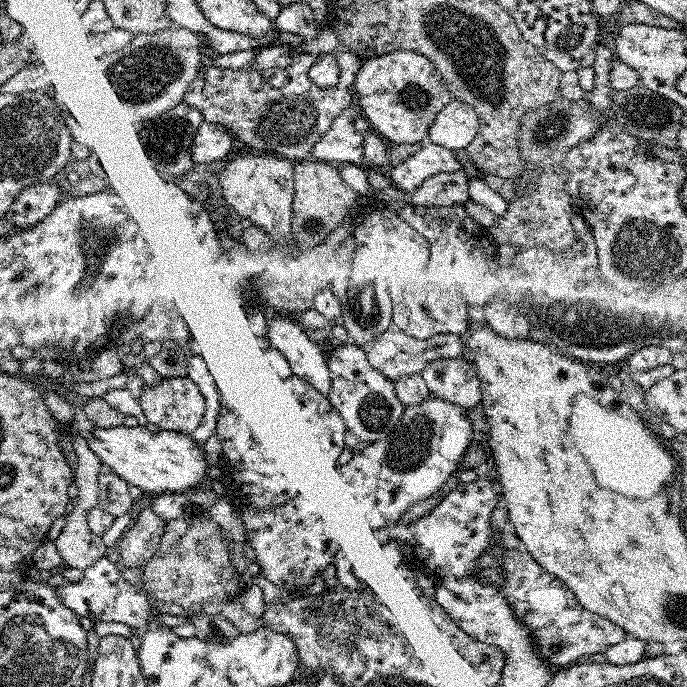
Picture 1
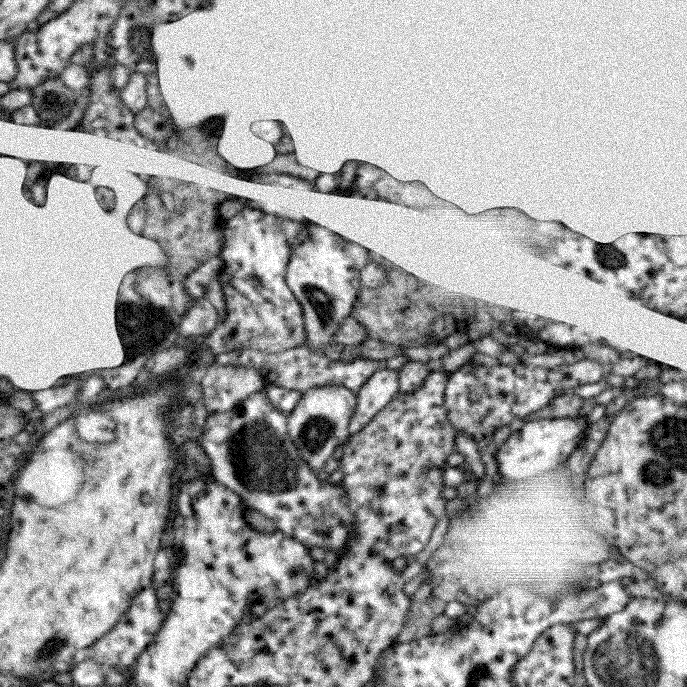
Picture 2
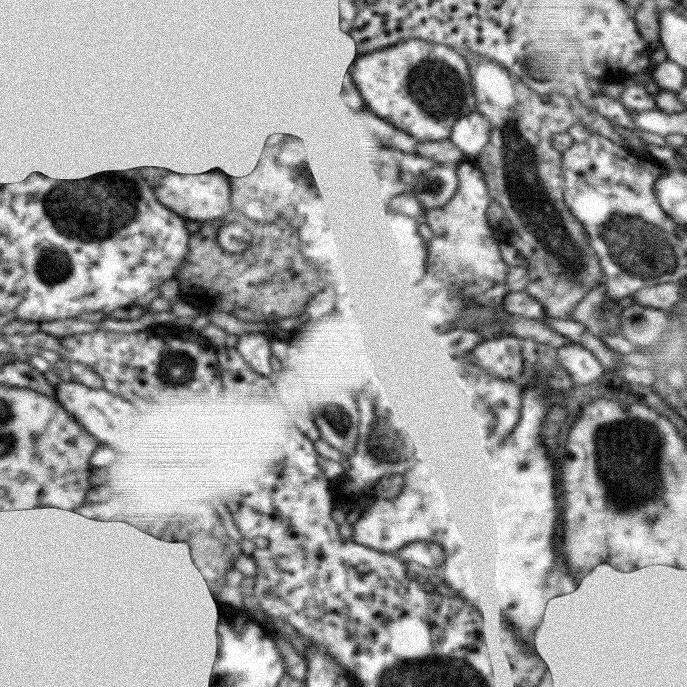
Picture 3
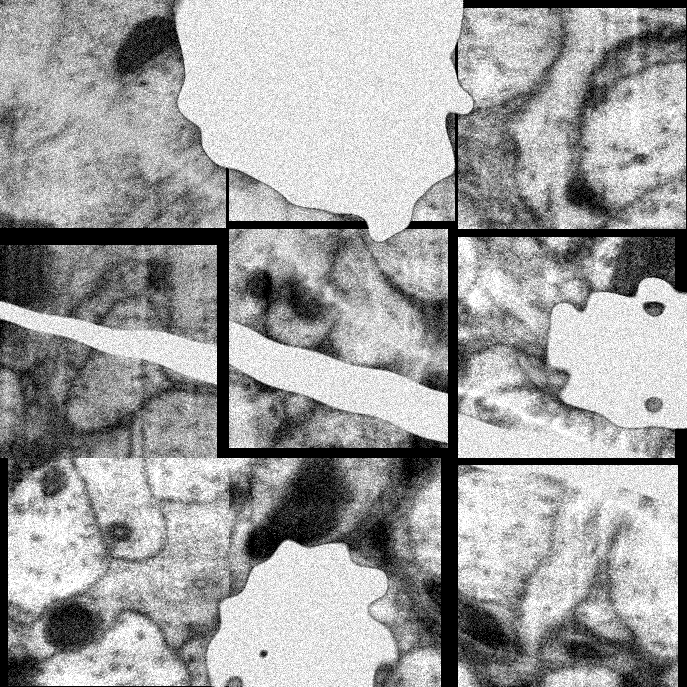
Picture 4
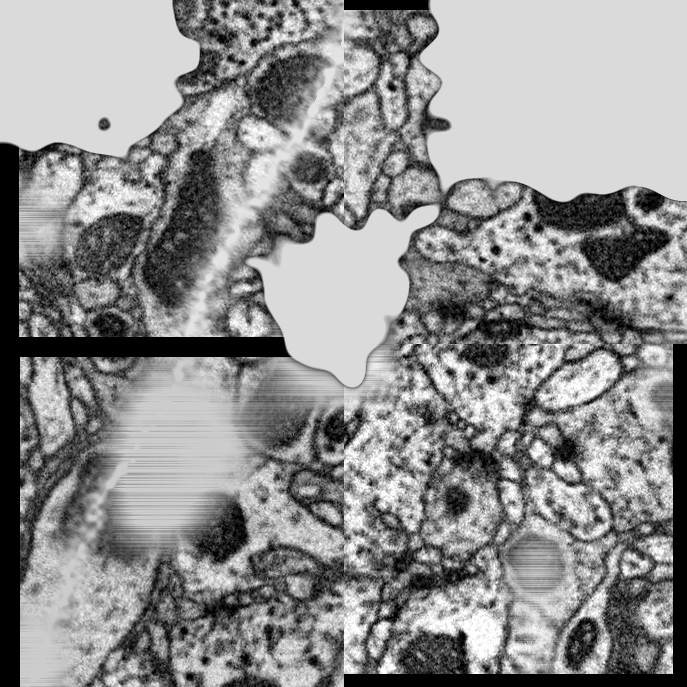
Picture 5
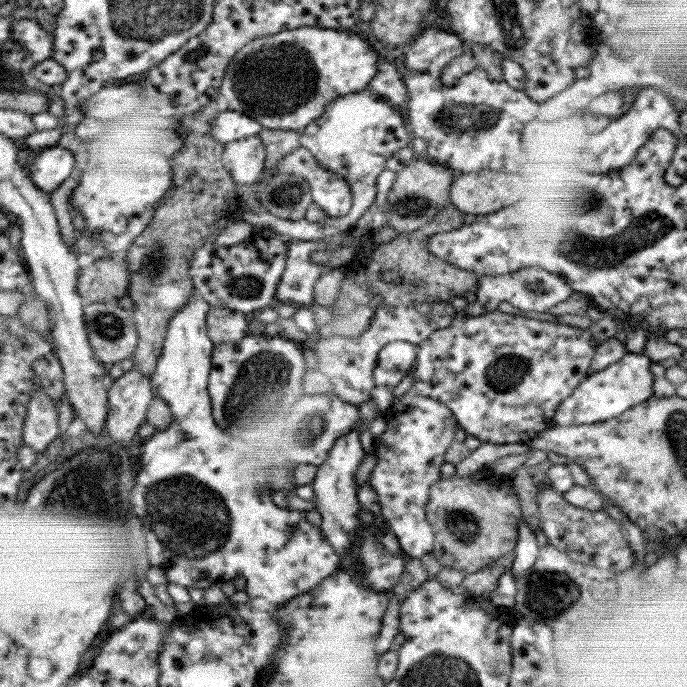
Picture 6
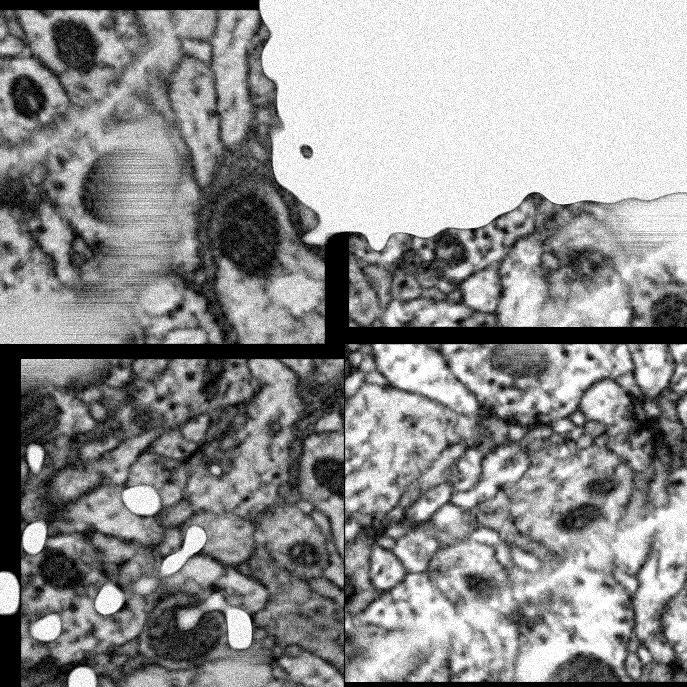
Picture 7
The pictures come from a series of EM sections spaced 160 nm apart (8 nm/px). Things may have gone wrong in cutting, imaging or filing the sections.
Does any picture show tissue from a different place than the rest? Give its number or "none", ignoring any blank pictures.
4

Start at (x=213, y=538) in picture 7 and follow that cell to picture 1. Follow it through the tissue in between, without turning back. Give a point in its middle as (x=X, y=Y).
(x=258, y=188)

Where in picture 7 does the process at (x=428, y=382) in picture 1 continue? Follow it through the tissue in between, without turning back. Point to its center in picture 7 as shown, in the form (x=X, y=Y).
(x=480, y=291)

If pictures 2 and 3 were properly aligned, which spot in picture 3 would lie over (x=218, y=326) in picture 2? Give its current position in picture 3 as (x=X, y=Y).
(x=508, y=314)

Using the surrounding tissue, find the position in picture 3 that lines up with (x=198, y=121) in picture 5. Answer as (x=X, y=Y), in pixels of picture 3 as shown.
(x=527, y=121)

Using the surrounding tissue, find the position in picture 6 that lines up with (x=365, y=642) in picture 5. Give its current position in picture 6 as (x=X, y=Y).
(x=375, y=666)

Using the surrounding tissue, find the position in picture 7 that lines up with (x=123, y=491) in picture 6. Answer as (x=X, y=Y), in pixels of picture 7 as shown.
(x=190, y=164)

